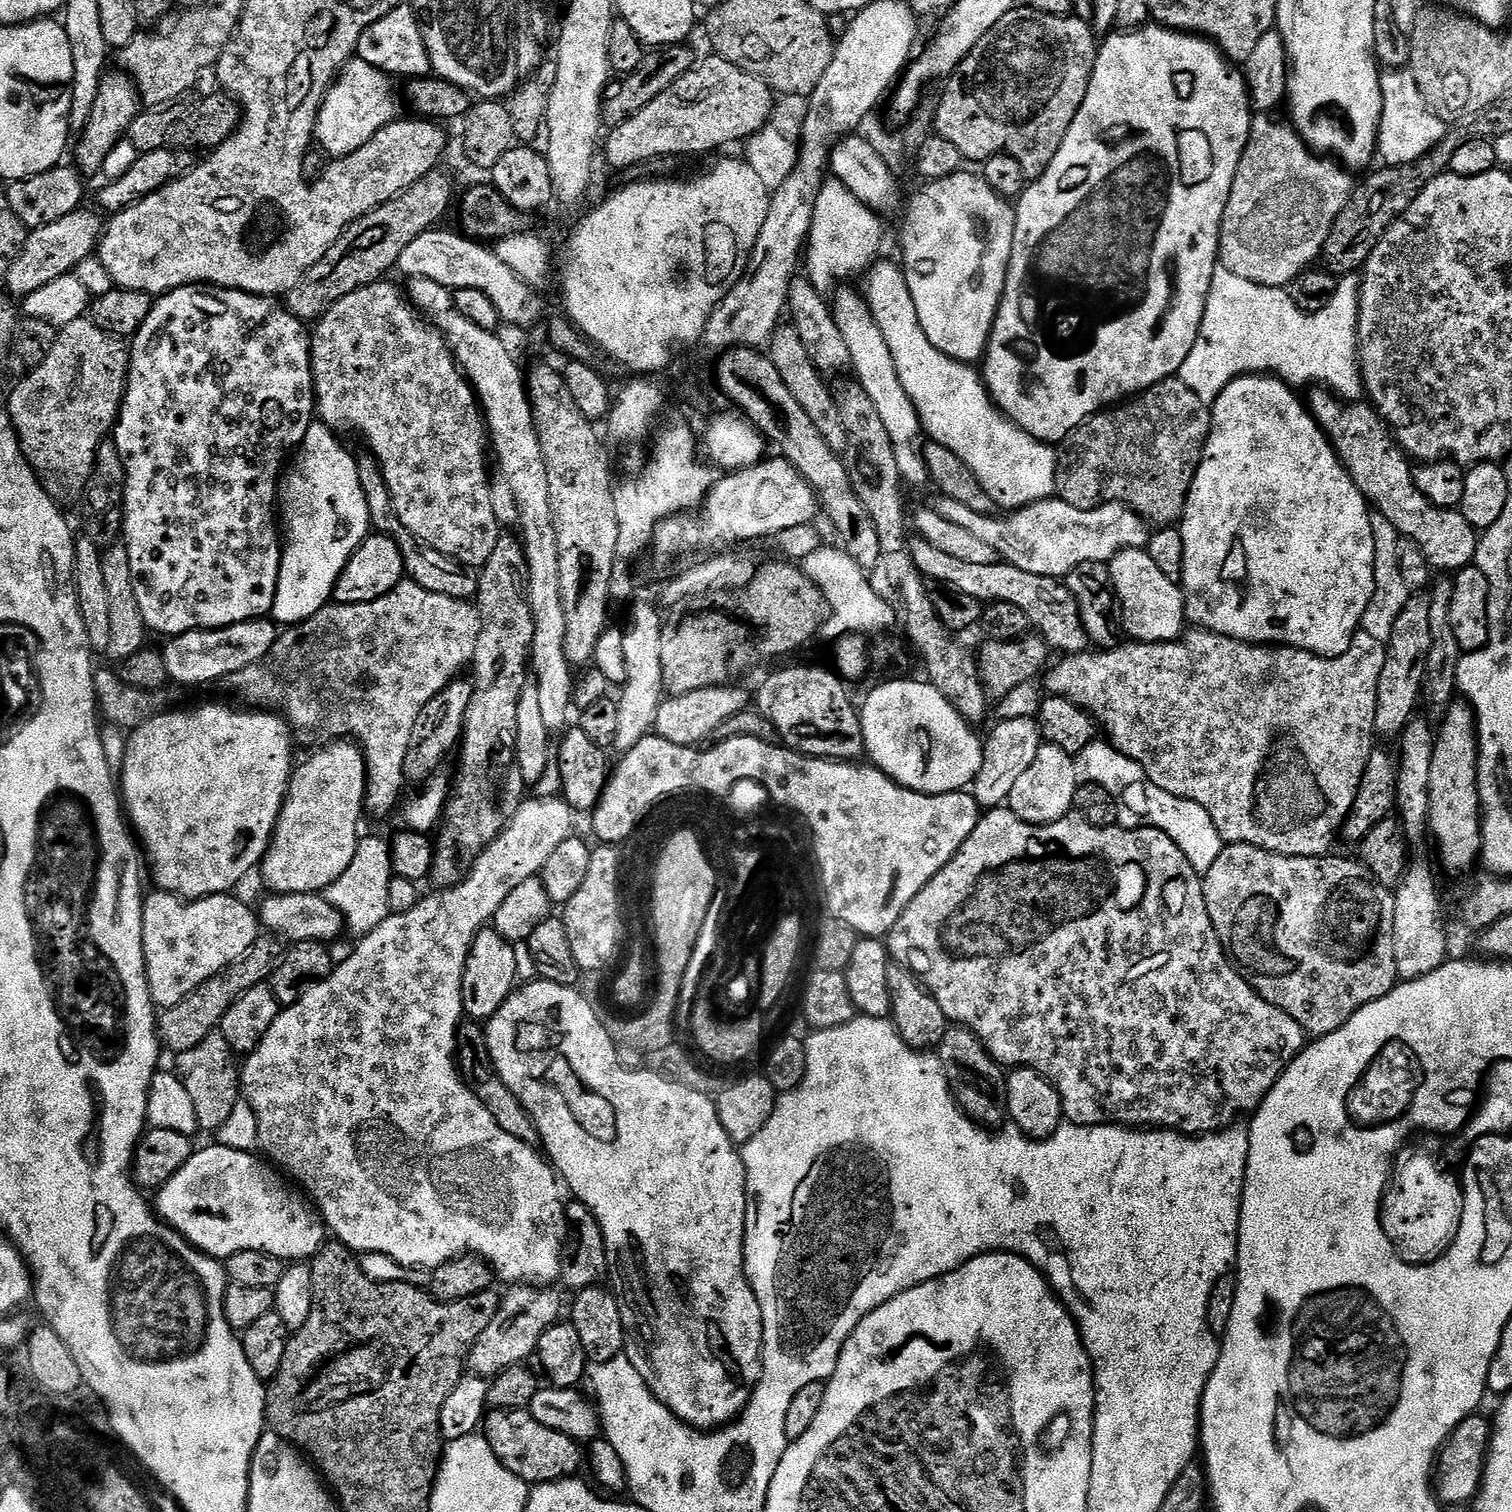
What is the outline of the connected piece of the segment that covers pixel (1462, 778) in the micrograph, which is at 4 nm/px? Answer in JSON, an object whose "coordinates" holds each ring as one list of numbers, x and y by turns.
{"coordinates":[[1453,702,1449,705,1446,713,1443,715,1442,721,1444,726,1439,727,1438,735,1435,737,1435,748,1433,750,1433,766,1430,768,1430,786,1429,786,1429,802,1431,804,1430,832,1434,837,1436,835,1436,844,1440,847,1440,860,1452,872,1464,872,1471,866,1475,860,1479,861,1482,856,1482,793,1478,790,1478,762,1480,761,1480,741,1478,739,1478,725,1476,722,1476,714,1471,703]]}

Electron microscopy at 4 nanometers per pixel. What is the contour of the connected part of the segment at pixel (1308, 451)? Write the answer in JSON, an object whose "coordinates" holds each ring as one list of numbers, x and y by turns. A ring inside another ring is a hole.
{"coordinates":[[1271,374,1239,376,1211,405,1212,429,1204,447,1204,457,1196,471,1190,494,1186,498,1184,518,1178,529,1185,546,1182,591,1184,610,1189,621,1201,629,1217,632,1248,644,1267,644,1301,648,1303,652,1313,652,1316,656,1341,656,1350,650,1352,640,1361,631,1363,615,1374,596,1374,533,1371,529,1370,505,1358,490,1358,486,1344,469,1340,456,1328,441,1328,436,1312,417,1311,411,1295,396,1293,389,1283,380]]}

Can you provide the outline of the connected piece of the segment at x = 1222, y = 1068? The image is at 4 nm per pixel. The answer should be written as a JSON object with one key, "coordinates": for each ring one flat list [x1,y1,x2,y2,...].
{"coordinates":[[1007,806,985,811,976,824,975,830,970,834,970,838,966,838,966,842,962,842,962,846,956,851,954,858,950,858,950,862,946,866,942,866,942,870,938,870,938,874,934,874,932,881,914,898,914,902,910,902,910,906,906,906,902,918,898,918,898,922,888,933,886,945,892,960,903,968,909,968,924,983,924,987,938,1002,938,1006,942,1006,942,1014,946,1014,949,1022,962,1028,969,1028,1001,1066,1008,1070,1033,1068,1038,1075,1044,1076,1061,1096,1064,1115,1067,1123,1070,1124,1087,1124,1089,1126,1118,1124,1141,1130,1147,1129,1149,1126,1159,1126,1164,1130,1182,1132,1186,1136,1206,1136,1209,1132,1219,1132,1221,1129,1233,1127,1239,1121,1236,1120,1239,1116,1246,1115,1245,1117,1247,1117,1249,1114,1255,1113,1266,1098,1266,1094,1270,1094,1274,1082,1278,1082,1278,1078,1284,1073,1284,1069,1288,1068,1292,1059,1306,1047,1306,1033,1303,1026,1294,1022,1294,1018,1290,1018,1290,1014,1278,1010,1278,1006,1262,999,1240,977,1240,973,1229,960,1228,954,1214,930,1214,922,1210,922,1210,914,1206,910,1202,876,1187,861,1186,854,1179,849,1179,846,1160,828,1124,828,1121,826,1099,828,1079,814,1069,814,1053,824,1027,824,1022,822,1022,818,1015,816,1012,809]]}

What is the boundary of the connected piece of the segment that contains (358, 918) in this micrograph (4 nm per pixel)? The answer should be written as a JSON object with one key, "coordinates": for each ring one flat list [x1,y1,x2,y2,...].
{"coordinates":[[361,835,356,845,354,862,346,866,340,877,325,888,322,895,330,906,341,913,347,931,353,932,356,938,363,938,373,932,390,914,390,882,394,878,392,870,392,850,387,839,380,836]]}

